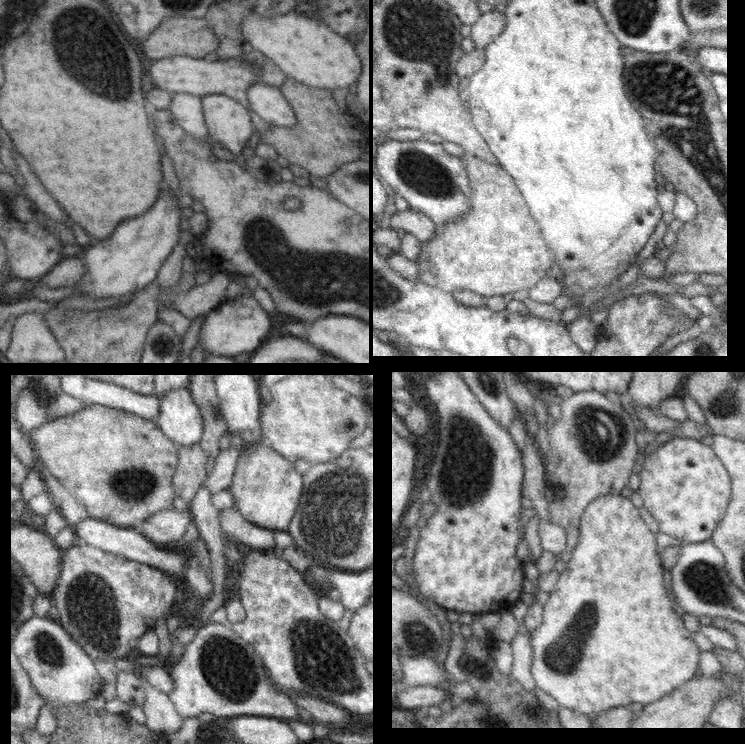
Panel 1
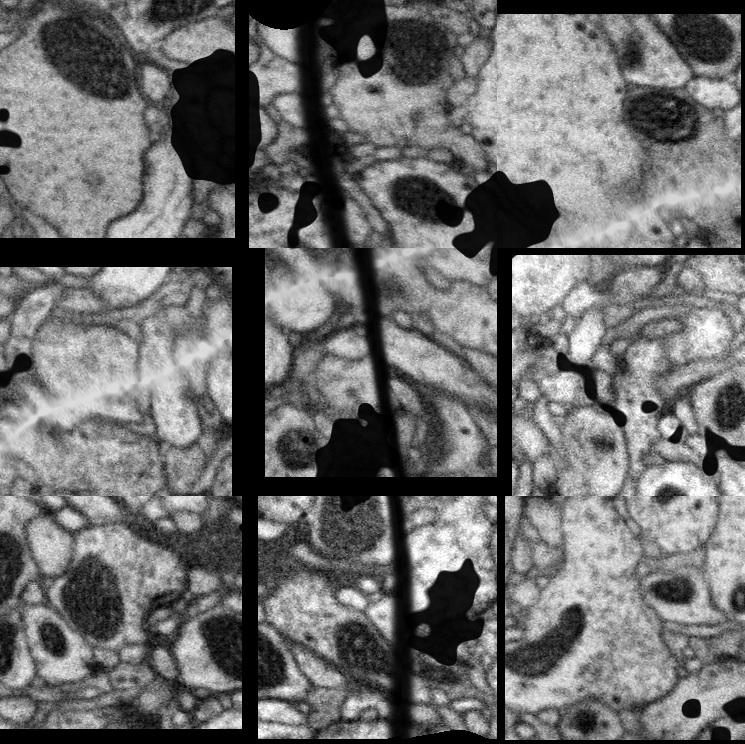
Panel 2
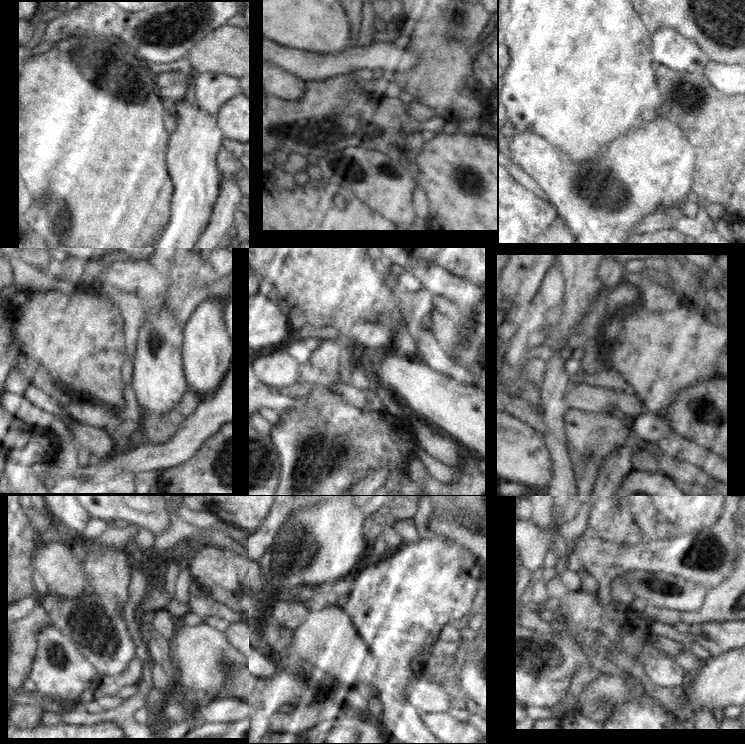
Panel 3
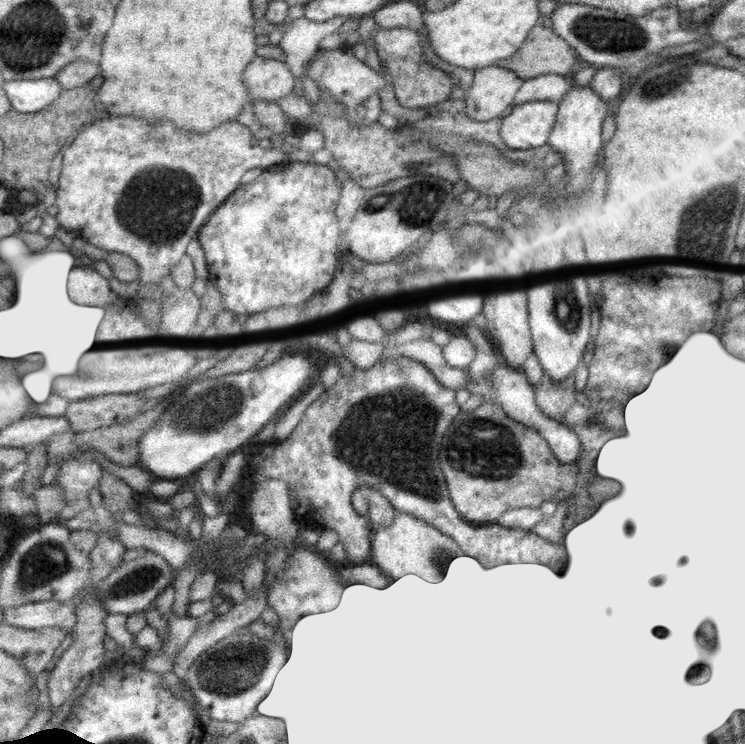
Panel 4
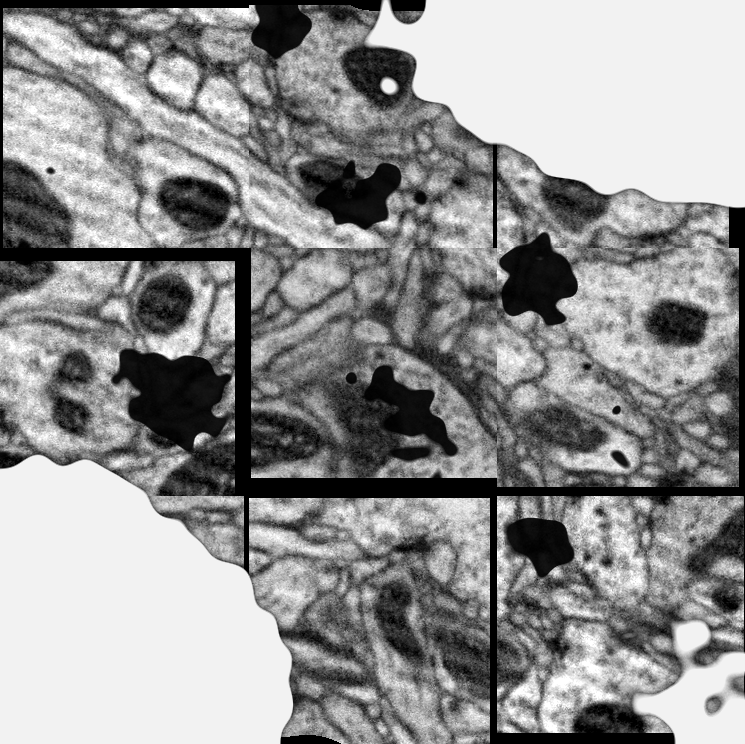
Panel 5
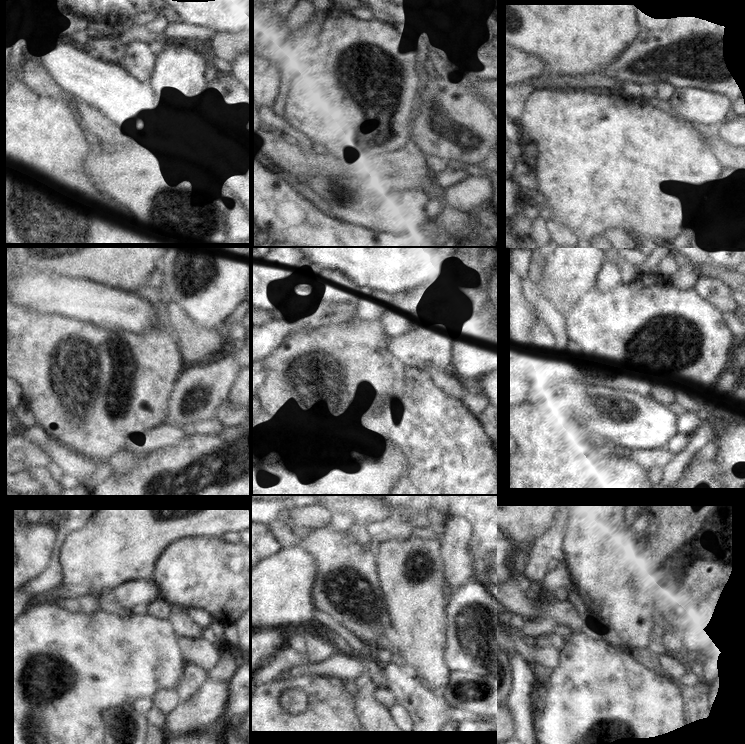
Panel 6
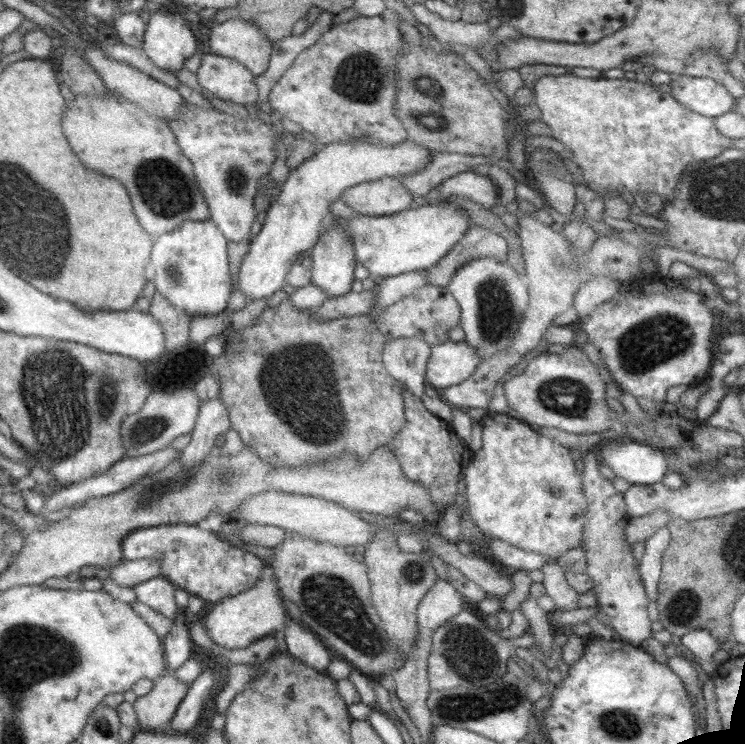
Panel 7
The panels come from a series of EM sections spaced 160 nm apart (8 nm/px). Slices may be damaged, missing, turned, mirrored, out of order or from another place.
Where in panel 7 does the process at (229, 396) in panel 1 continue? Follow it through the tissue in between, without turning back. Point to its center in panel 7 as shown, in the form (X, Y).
(293, 222)

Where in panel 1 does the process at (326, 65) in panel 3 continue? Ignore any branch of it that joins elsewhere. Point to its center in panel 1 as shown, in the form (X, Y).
(180, 74)

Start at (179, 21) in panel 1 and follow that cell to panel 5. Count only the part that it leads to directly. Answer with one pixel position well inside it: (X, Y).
(225, 46)

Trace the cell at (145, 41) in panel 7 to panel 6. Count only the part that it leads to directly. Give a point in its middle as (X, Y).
(178, 76)

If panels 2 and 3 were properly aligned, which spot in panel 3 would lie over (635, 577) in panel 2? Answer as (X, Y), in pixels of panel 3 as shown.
(651, 568)

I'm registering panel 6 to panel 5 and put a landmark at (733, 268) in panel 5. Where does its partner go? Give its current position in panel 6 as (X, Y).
(738, 285)

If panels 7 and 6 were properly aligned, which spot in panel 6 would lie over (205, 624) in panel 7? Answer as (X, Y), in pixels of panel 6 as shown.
(227, 639)

